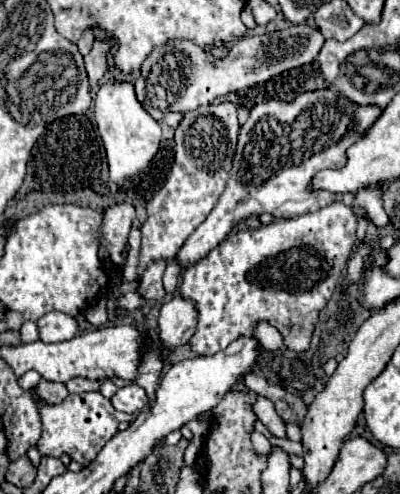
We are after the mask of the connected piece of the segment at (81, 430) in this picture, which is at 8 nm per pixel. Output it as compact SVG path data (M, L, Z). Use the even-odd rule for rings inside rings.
M87 391L79 395L67 395L59 405L43 405L41 407L41 421L43 421L43 435L37 443L41 455L61 455L67 453L73 461L81 467L93 463L97 453L105 447L105 443L117 433L121 421L133 421L135 417L129 413L119 413L113 409L111 401L105 399L99 391Z

